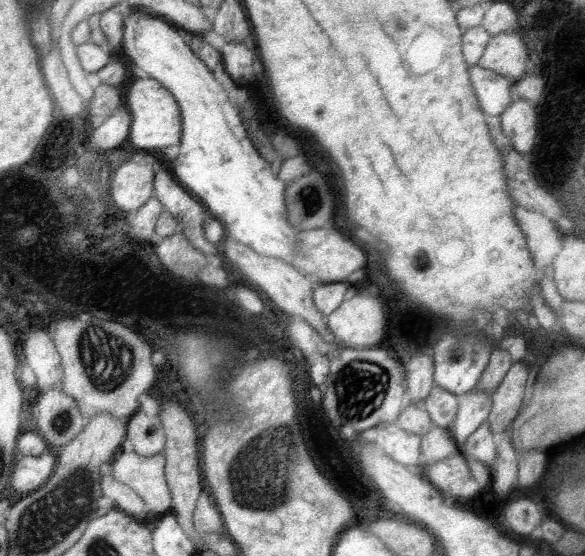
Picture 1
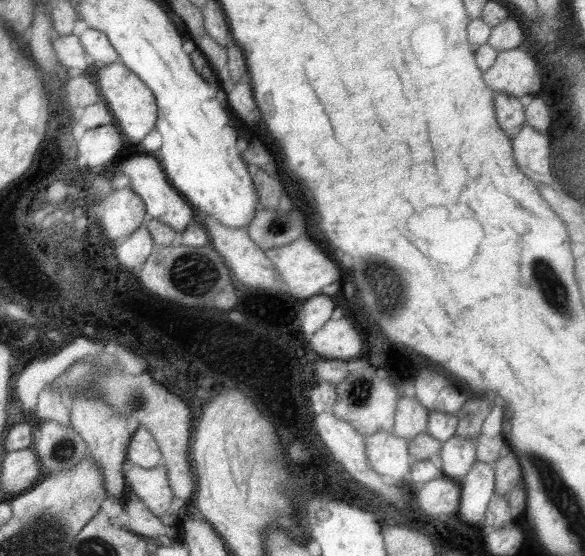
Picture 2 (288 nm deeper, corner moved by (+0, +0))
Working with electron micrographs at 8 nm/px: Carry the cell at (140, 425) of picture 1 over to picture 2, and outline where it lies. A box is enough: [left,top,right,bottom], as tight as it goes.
[127,428,163,468]

